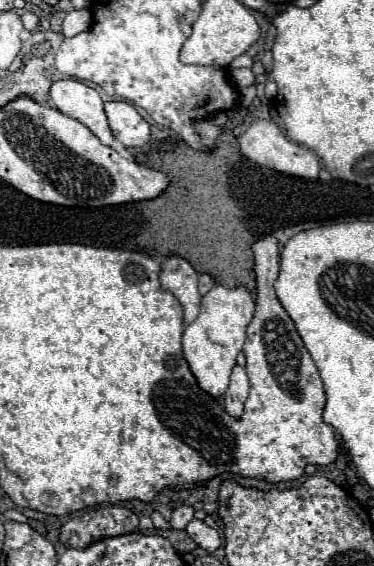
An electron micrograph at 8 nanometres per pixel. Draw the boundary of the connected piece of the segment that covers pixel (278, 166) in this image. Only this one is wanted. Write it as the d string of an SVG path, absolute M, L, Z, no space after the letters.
M258 119L254 121L244 135L238 137L238 143L240 143L240 149L242 153L258 163L260 167L266 167L266 169L276 169L278 173L286 173L286 175L292 175L292 177L300 177L300 179L318 179L318 173L320 173L320 159L314 155L314 151L310 151L308 147L304 145L298 145L294 141L290 141L286 135L282 135L282 131L278 129L278 125L274 121L264 121L264 119Z

